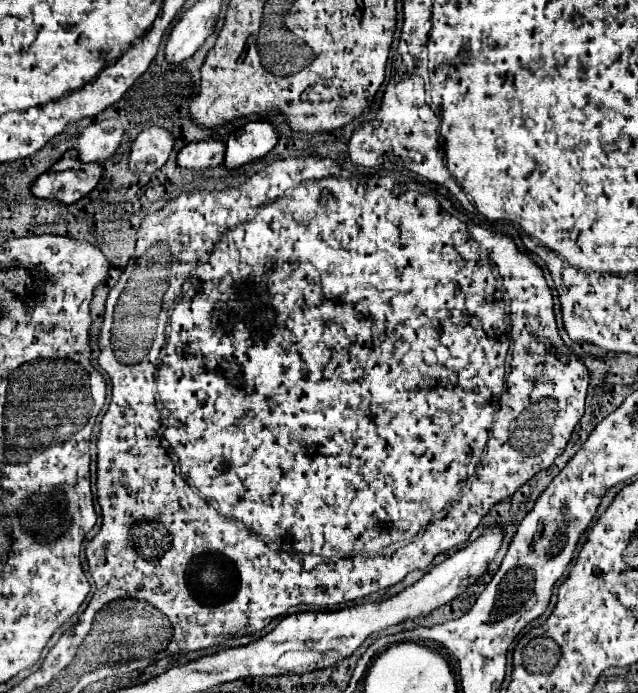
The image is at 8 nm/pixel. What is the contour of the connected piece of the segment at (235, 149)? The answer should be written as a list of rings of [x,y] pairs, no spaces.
[[[264,120],[248,122],[234,130],[226,142],[226,166],[238,168],[266,156],[278,142],[278,130]]]

